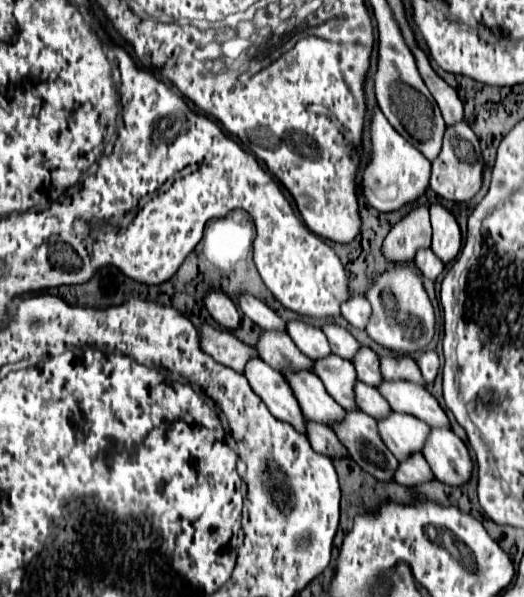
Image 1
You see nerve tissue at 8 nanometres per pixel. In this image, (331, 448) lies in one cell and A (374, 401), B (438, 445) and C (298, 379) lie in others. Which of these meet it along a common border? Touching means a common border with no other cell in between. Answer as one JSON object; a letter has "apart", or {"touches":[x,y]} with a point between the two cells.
{"A":"apart","B":"apart","C":{"touches":[316,420]}}

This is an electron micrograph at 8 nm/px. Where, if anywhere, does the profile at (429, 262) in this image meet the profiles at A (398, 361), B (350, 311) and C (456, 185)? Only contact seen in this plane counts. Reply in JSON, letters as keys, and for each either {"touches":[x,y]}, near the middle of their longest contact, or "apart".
{"A":"apart","B":"apart","C":"apart"}

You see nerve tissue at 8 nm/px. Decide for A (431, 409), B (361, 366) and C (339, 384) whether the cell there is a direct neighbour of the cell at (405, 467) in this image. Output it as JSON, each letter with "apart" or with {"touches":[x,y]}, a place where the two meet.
{"A":"apart","B":"apart","C":"apart"}

